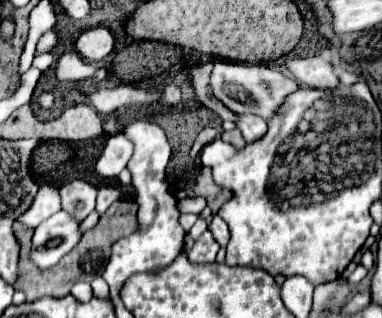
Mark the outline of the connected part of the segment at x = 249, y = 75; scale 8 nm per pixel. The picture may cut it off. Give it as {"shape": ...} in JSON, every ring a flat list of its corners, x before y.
{"shape":[[217,60,211,72,211,90,213,90,213,96,221,100,229,110,259,114,267,120,271,112,277,112,285,96,297,90,297,84,291,78,285,78,281,72,271,70,263,64,247,64,247,62,241,64,241,62,219,62]]}

